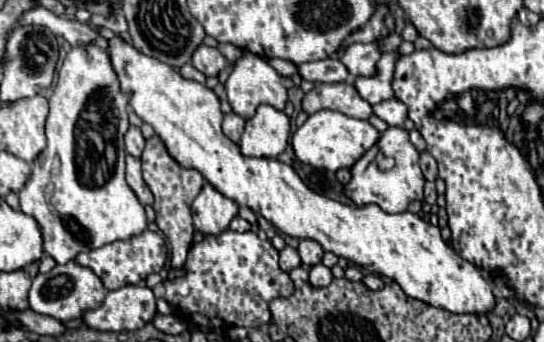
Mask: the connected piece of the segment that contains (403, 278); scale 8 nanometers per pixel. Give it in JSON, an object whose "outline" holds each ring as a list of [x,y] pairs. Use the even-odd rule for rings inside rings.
{"outline":[[[121,39],[109,41],[109,57],[121,81],[121,89],[131,91],[133,111],[155,129],[171,157],[181,167],[197,169],[219,193],[237,205],[247,205],[253,213],[263,215],[291,237],[313,239],[325,251],[345,257],[365,271],[397,281],[407,297],[425,301],[427,305],[449,313],[477,315],[487,315],[495,307],[489,277],[473,263],[463,261],[455,249],[443,241],[439,227],[425,223],[409,211],[391,215],[377,209],[377,205],[343,205],[311,191],[291,165],[277,159],[241,155],[239,145],[229,141],[221,131],[223,113],[211,89],[183,79],[173,67],[143,55]]]}

